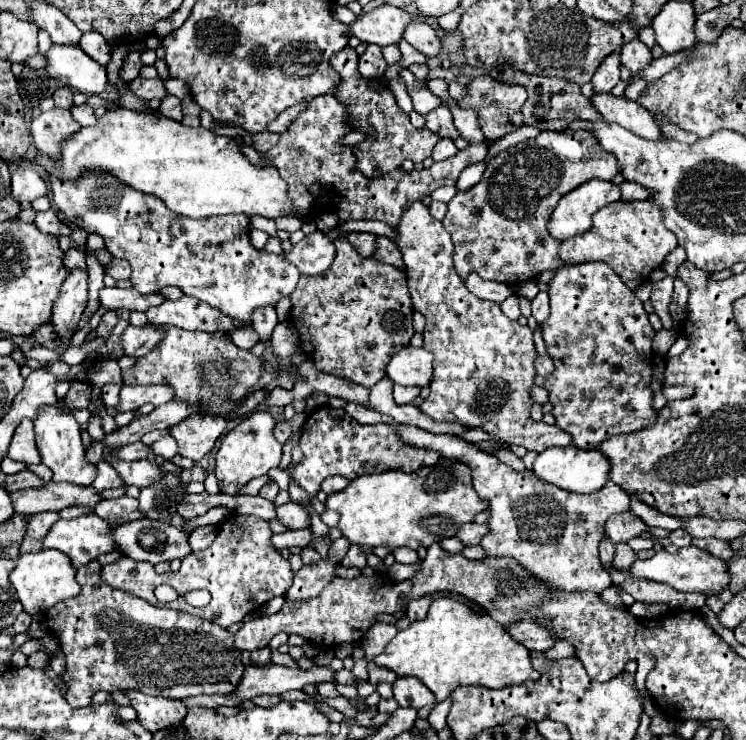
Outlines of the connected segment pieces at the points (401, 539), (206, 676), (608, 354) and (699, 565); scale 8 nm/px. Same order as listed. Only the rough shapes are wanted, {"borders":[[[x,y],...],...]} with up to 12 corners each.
{"borders":[[[462,463],[328,495],[360,547],[430,547],[486,509]],[[102,583],[44,613],[64,697],[230,693],[232,633]],[[610,265],[548,281],[544,387],[578,449],[652,425],[652,337]],[[692,545],[636,559],[630,573],[676,591],[714,593],[726,563]]]}

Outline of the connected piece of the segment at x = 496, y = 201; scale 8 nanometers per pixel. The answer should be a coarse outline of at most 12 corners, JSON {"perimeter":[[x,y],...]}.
{"perimeter":[[590,131],[496,155],[442,219],[462,281],[562,265],[546,223],[620,165]]}

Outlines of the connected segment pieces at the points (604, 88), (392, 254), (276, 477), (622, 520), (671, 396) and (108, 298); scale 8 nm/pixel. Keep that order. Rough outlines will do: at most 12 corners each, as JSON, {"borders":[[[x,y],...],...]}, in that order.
{"borders":[[[620,51],[606,57],[592,77],[594,93],[620,81]],[[378,237],[374,257],[404,269],[400,249],[388,237]],[[276,467],[268,475],[280,489],[288,489],[290,477],[284,469]],[[632,511],[616,513],[606,521],[614,543],[646,531]],[[662,387],[666,401],[692,397],[690,387]],[[100,289],[100,305],[112,311],[146,311],[164,299],[136,289]]]}

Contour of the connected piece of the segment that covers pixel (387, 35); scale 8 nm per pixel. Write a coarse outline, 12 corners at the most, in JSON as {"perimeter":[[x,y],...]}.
{"perimeter":[[392,5],[360,13],[350,35],[386,47],[402,39],[410,15]]}

